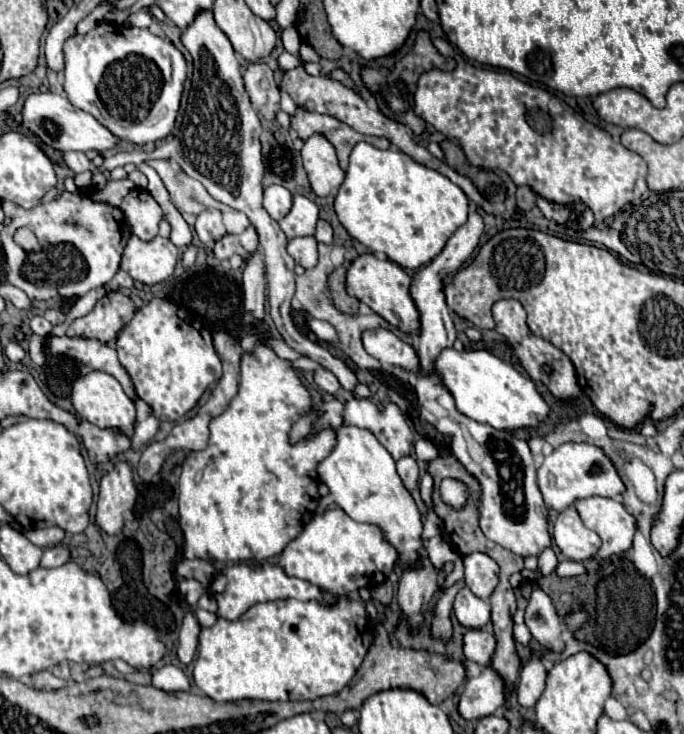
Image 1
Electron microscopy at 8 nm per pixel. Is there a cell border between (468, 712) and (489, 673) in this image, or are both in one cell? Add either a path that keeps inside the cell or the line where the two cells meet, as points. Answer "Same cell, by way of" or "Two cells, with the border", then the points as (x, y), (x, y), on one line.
Same cell, by way of (480, 705)

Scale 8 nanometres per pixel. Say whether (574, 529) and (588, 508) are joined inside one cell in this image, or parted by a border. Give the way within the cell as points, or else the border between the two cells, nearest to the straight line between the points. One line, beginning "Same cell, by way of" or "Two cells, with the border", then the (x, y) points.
Two cells, with the border (572, 506), (579, 514), (583, 525), (595, 531), (601, 538), (602, 545), (595, 557)

